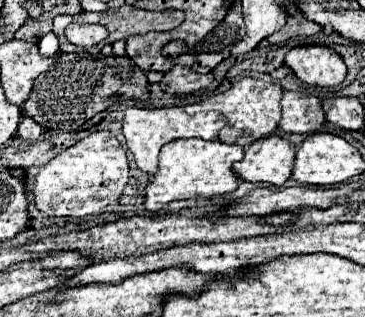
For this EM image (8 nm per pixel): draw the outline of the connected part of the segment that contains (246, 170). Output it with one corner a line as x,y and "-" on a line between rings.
268,135
246,147
244,159
234,163
234,173
242,181
284,185
292,175
296,149
278,135

